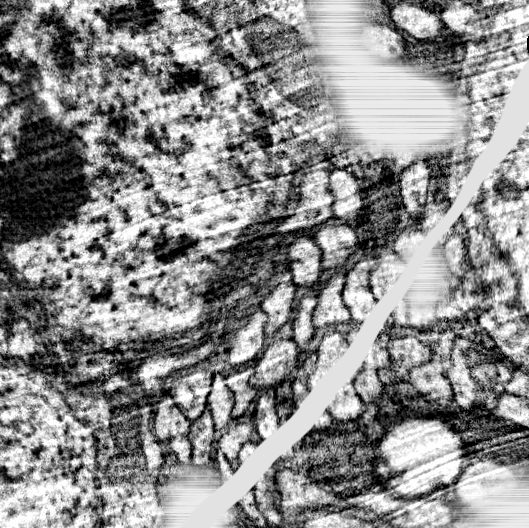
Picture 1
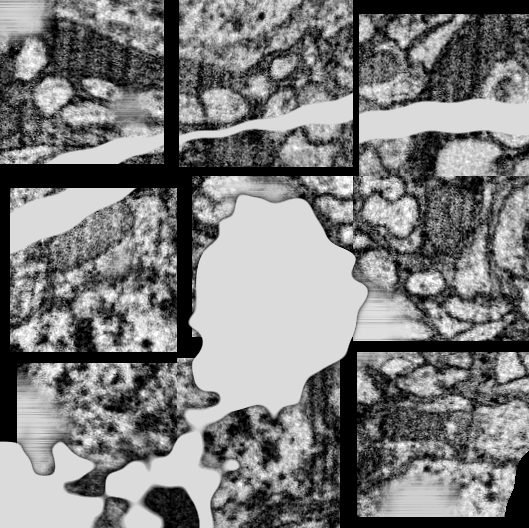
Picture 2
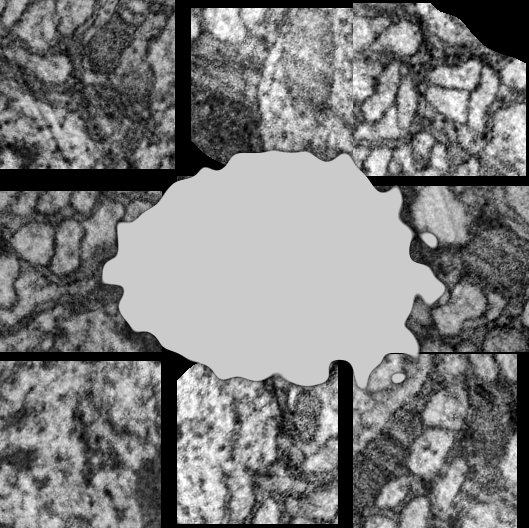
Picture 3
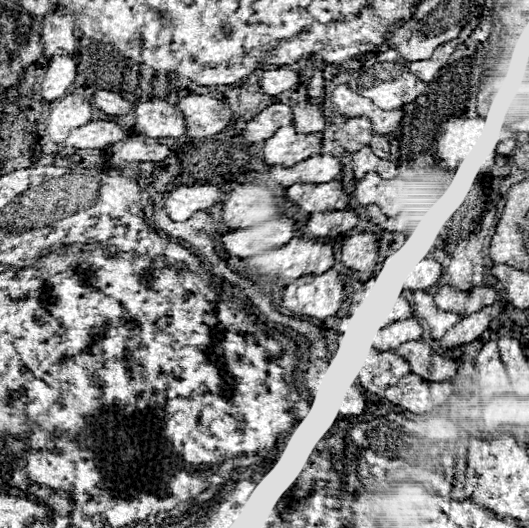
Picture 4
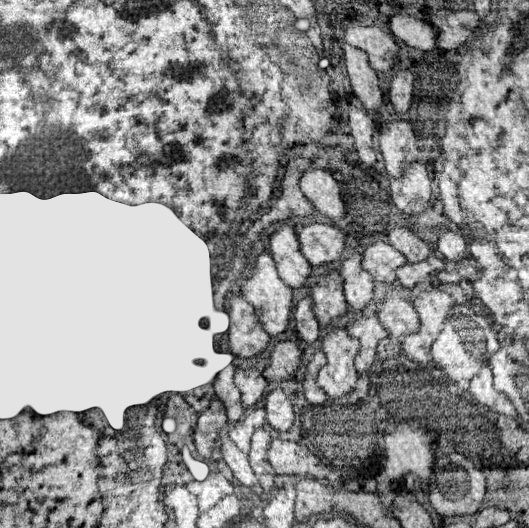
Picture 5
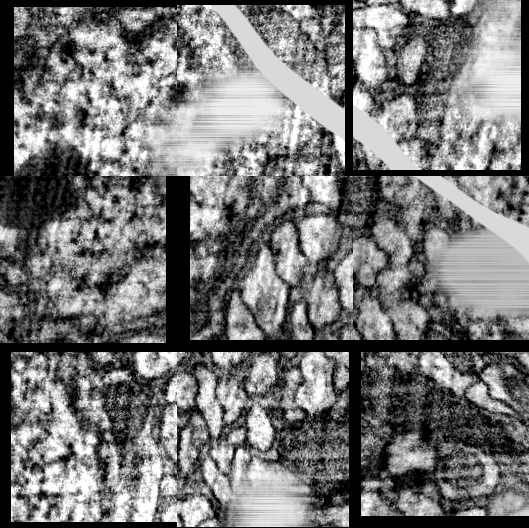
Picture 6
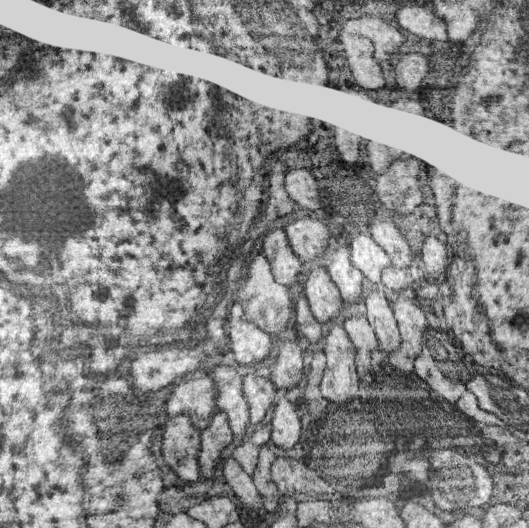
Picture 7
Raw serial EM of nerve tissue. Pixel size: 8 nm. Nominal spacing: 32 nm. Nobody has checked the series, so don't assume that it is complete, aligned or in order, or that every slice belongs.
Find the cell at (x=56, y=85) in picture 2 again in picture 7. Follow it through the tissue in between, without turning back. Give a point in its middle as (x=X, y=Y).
(x=387, y=39)

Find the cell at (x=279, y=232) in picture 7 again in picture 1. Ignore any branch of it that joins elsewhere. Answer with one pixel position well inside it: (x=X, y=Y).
(x=304, y=255)

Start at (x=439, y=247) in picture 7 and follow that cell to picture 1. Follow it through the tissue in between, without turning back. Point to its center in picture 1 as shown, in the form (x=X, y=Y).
(x=454, y=251)

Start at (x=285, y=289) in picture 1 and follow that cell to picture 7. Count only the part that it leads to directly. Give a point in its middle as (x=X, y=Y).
(x=267, y=302)

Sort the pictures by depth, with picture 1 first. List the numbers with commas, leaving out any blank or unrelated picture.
1, 2, 3, 4, 5, 6, 7

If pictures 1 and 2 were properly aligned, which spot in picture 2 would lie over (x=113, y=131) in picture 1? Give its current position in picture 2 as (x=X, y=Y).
(x=132, y=414)

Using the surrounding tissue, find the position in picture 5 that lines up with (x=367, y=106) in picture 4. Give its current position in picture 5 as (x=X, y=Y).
(x=434, y=329)

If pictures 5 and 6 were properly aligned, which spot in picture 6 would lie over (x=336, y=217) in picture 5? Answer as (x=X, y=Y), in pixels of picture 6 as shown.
(x=336, y=211)

